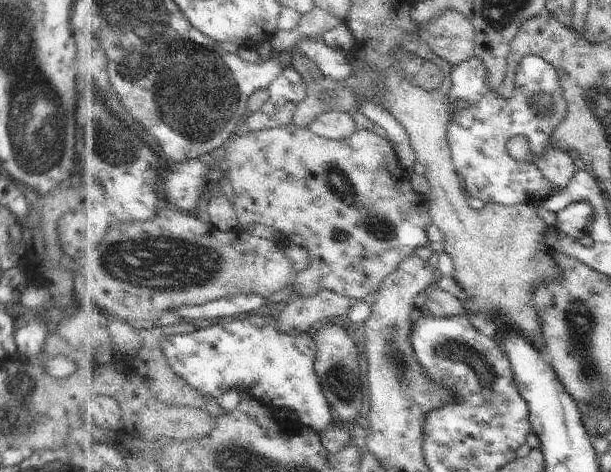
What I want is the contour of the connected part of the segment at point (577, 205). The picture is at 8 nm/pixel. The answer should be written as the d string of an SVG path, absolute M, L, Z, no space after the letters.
M587 200L571 202L557 214L556 227L568 236L578 241L583 241L585 236L590 235L591 224L594 222L595 209Z

